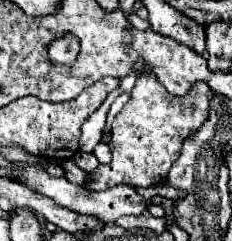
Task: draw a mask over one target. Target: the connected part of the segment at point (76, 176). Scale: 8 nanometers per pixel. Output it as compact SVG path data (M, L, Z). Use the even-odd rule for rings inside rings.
M68 159L62 162L62 168L65 171L65 178L71 183L84 185L87 179L87 173L82 171L73 161Z

